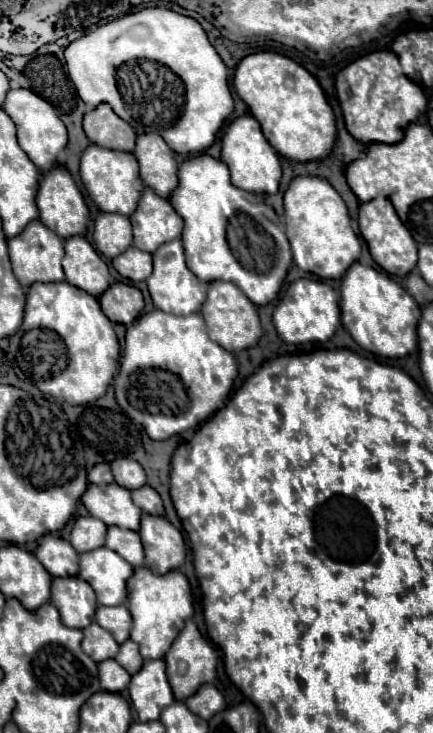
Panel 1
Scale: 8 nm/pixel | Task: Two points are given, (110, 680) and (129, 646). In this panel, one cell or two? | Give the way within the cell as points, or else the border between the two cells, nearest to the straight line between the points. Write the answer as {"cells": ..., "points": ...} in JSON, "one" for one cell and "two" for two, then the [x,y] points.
{"cells":"two","points":[[115,658],[115,661],[118,661],[119,665],[122,665],[132,676]]}

